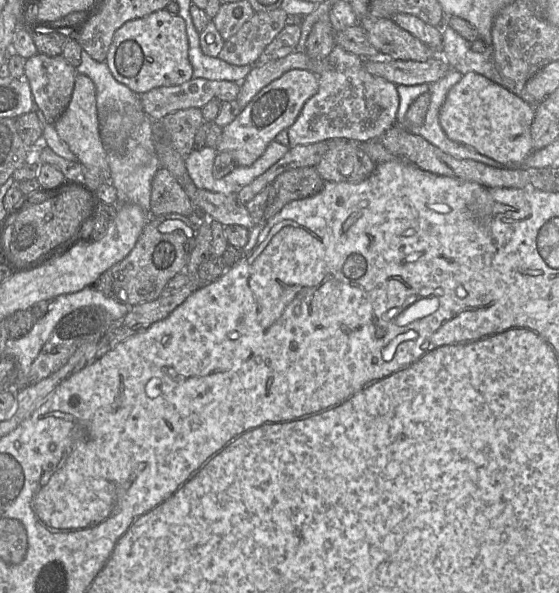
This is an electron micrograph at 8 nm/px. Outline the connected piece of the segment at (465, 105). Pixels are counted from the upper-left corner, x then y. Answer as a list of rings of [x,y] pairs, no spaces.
[[[468,73],[448,92],[440,109],[439,122],[450,140],[504,167],[517,167],[534,152],[531,127],[535,113],[536,107],[519,95],[480,74]]]

